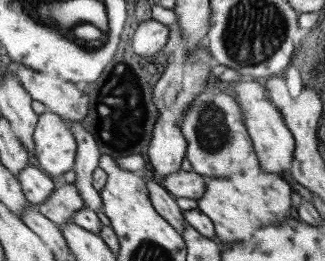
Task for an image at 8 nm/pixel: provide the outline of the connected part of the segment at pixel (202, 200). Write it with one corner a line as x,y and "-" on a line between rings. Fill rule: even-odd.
258,169
229,178
206,177
205,192
197,199
197,207
213,221
218,241
230,245
230,242
250,239
267,225
277,227
298,220
298,212
294,213
294,205
290,204
290,194
291,184
282,176

